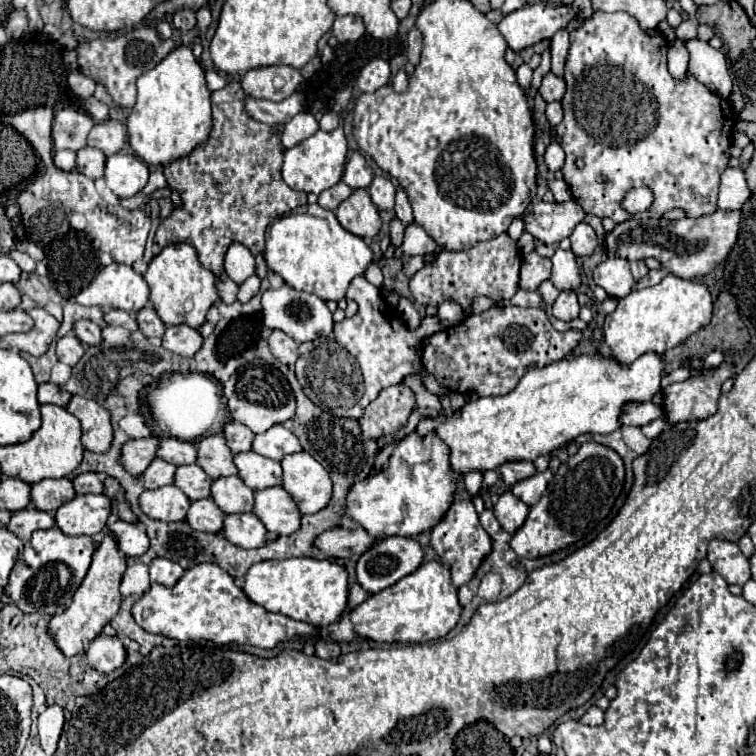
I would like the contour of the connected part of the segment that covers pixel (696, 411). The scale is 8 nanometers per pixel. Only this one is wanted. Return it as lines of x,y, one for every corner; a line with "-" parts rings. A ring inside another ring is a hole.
722,364
718,370
706,372
698,378
688,378
680,384
670,384
664,394
664,412
668,420
680,422
688,418
706,418
716,412
720,384
728,378
734,378
734,366

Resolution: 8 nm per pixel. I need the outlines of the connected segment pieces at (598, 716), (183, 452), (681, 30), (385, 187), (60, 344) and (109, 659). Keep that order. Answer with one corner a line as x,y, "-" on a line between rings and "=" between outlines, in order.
590,706
588,712
580,718
580,722
588,724
588,726
598,726
598,724
602,724
602,720
604,720
604,710
600,710
598,706
=
160,436
160,444
156,450
156,456
178,466
178,464
194,464
196,448
192,442
178,440
172,436
=
682,20
682,24
676,28
676,36
680,40
696,38
696,22
694,20
=
374,176
370,186
366,188
372,202
380,210
392,210
394,208
394,184
386,176
=
72,332
66,334
64,338
58,338
56,356
58,356
60,362
64,362
68,366
76,366
78,360
82,358
82,354
84,354
84,348
82,348
80,340
=
98,636
88,644
86,658
96,672
108,674
126,662
126,648
116,636

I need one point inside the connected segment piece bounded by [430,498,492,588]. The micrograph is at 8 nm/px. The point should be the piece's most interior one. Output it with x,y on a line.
460,541

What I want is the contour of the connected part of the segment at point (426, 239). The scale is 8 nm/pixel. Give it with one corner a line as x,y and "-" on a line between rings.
416,222
406,226
404,232
404,242
400,246
402,254
408,256
416,256
416,254
438,254
440,248
438,244
434,244
434,240
430,240
430,236
424,232
422,226
418,226

